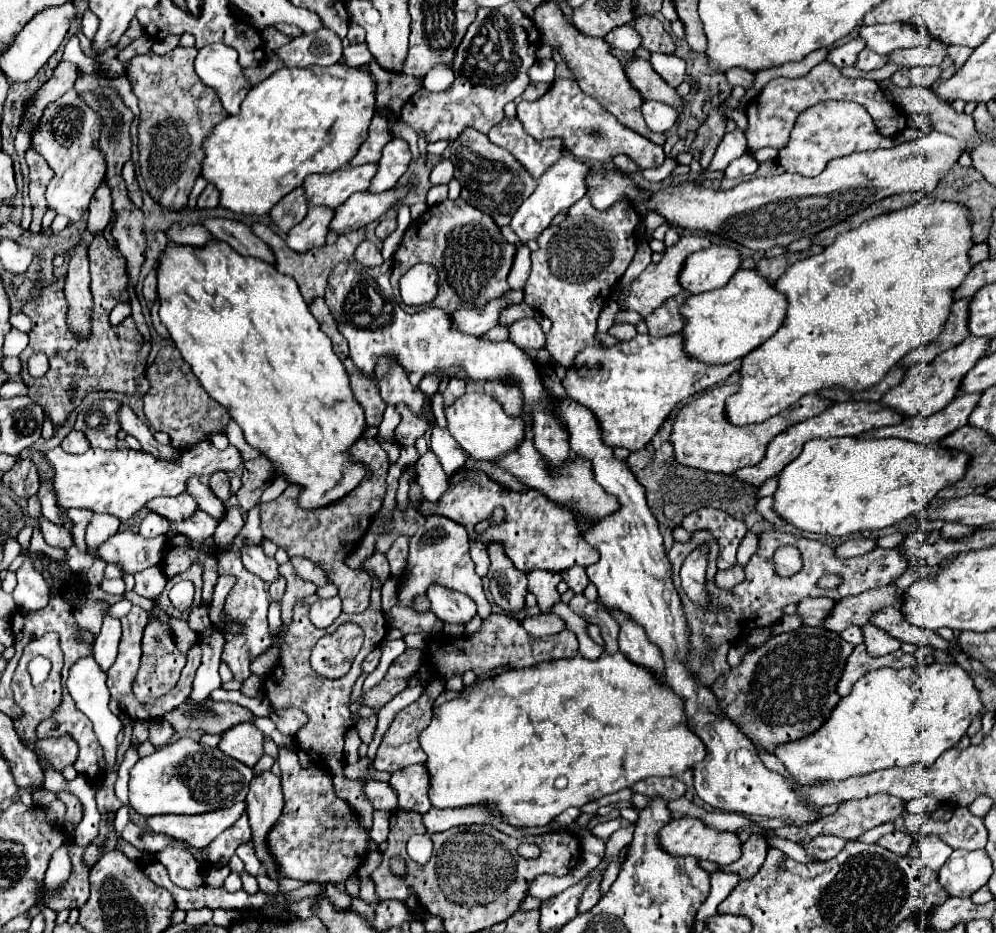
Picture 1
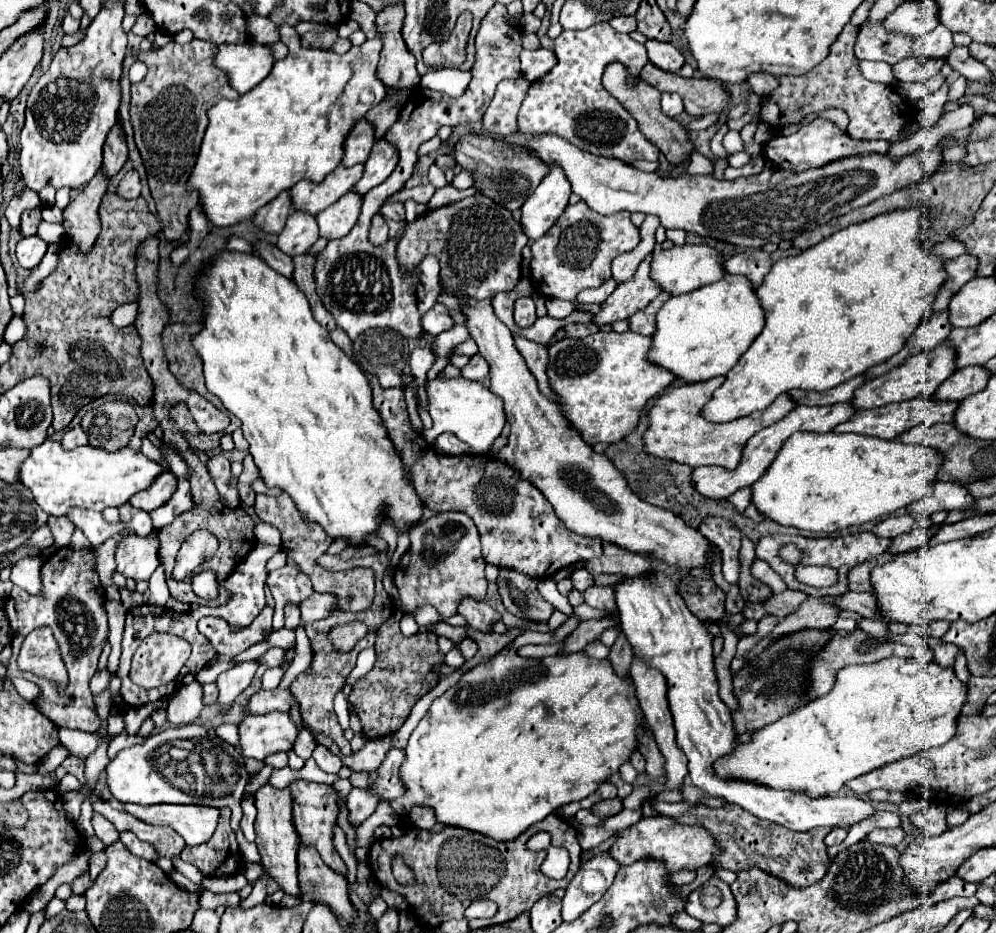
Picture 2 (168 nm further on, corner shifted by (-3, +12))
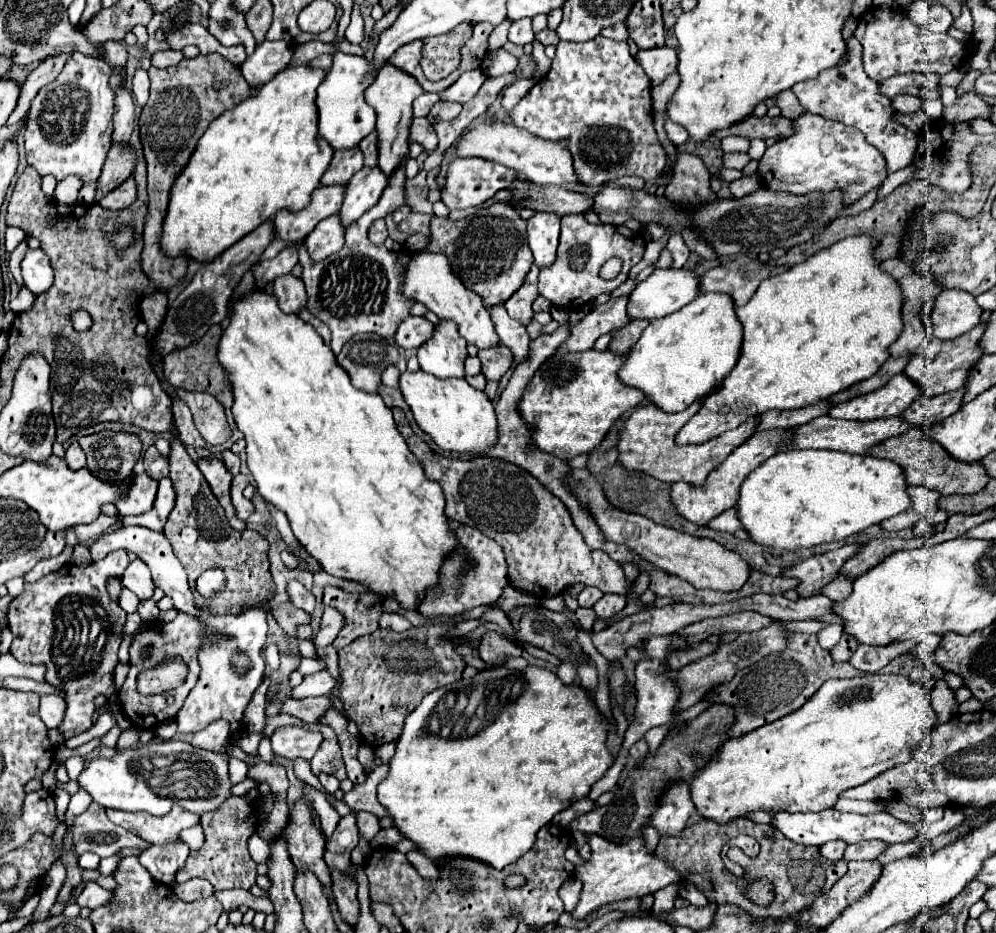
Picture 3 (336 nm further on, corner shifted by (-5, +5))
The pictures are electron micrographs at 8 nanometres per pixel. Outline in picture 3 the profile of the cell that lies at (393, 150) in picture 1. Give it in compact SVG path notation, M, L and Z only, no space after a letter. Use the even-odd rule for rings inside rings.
M361 168L345 184L345 198L339 210L343 228L349 228L353 222L361 218L361 214L373 208L379 202L385 186L387 186L387 180L385 176L381 176L379 168Z

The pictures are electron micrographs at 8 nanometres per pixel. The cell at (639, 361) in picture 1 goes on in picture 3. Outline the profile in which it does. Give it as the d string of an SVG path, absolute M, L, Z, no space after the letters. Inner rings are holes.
M587 350L587 352L569 352L569 354L555 354L551 356L529 380L525 386L521 398L519 398L519 414L527 422L527 426L533 432L533 442L539 450L557 456L559 460L571 460L577 454L587 454L591 452L607 434L607 430L613 426L613 422L623 416L627 410L633 410L637 404L645 400L641 392L623 386L617 380L617 372L623 364L625 356L613 356L609 350L597 352L597 350Z

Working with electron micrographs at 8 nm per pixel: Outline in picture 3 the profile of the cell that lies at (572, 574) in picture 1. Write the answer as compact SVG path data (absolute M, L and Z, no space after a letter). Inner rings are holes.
M583 588L583 590L579 592L579 596L577 596L577 602L579 602L579 606L593 608L593 604L595 604L601 596L603 596L603 592L597 590L597 588Z

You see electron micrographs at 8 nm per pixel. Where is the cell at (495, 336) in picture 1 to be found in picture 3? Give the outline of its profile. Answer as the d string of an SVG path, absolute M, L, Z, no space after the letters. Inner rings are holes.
M441 320L433 336L417 348L417 358L421 370L433 374L437 378L463 378L465 358L467 358L467 342L459 336L453 320Z

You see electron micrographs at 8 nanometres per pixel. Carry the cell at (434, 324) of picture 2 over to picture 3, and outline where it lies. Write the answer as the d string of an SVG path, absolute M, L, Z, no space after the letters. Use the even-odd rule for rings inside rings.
M409 316L397 326L395 342L399 348L405 348L405 350L419 348L421 344L425 344L425 340L429 340L429 336L433 334L433 328L435 326L423 316Z

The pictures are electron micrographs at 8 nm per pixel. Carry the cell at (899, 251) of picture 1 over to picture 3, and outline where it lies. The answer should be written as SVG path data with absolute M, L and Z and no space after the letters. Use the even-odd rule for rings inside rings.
M851 236L851 238L845 238L821 252L817 252L817 256L811 256L809 260L797 264L797 266L791 266L787 268L785 272L773 276L773 278L767 278L765 282L759 284L757 292L753 294L753 298L735 310L739 322L743 324L743 342L741 342L741 354L739 354L739 360L735 364L735 368L725 376L725 380L711 392L707 394L707 398L703 400L703 408L677 432L675 440L677 444L703 444L711 438L717 438L719 434L727 432L727 430L733 430L737 428L739 424L743 424L749 416L757 416L757 414L763 414L767 410L795 410L795 408L803 408L803 406L809 406L809 404L815 404L819 400L825 400L829 398L831 394L837 394L869 376L873 376L873 372L877 372L877 368L881 368L881 364L889 358L889 344L893 344L893 340L897 340L897 336L901 334L901 302L903 302L903 296L899 292L899 284L889 276L885 274L879 264L873 260L873 244L869 244L869 240L865 240L863 236Z

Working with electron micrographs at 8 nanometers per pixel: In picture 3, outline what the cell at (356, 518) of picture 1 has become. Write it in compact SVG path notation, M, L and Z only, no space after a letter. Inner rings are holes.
M325 606L323 618L321 618L321 630L319 630L319 634L313 638L313 644L315 644L315 646L329 646L329 644L335 640L337 632L341 630L341 624L343 624L341 614L339 614L335 608Z

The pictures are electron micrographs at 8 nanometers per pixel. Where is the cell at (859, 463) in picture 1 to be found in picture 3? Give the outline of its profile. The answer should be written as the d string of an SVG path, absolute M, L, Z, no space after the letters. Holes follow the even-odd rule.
M789 450L789 452L777 452L775 456L767 458L765 464L761 464L759 468L755 468L755 472L749 472L749 476L743 480L741 488L739 488L739 498L737 498L737 518L741 522L741 526L747 530L747 534L751 536L751 540L755 544L767 546L767 548L777 548L777 550L797 550L797 548L811 548L823 542L839 542L845 540L851 534L857 534L873 524L879 524L899 512L903 512L905 508L909 508L909 496L905 496L905 476L901 476L901 468L897 468L897 464L893 464L891 460L873 460L871 456L849 456L847 452L833 452L833 450Z

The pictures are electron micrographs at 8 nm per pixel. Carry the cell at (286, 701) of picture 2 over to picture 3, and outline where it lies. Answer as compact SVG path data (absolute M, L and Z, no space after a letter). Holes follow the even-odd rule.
M331 694L325 696L317 696L317 698L301 698L301 700L285 700L283 702L283 712L301 718L303 722L311 724L311 722L319 722L323 718L323 714L333 706L333 698Z

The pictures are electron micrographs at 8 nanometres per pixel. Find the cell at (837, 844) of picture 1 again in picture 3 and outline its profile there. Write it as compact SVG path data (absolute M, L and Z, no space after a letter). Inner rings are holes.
M835 840L835 842L823 844L819 850L821 850L821 856L827 860L841 860L845 848L847 848L847 844L841 844L841 840Z

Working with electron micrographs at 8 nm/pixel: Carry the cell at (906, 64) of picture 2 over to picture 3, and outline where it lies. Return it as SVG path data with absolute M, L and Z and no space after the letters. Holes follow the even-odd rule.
M897 74L879 82L879 94L893 98L897 94L911 94L919 98L929 98L929 92L939 86L939 76L931 74Z

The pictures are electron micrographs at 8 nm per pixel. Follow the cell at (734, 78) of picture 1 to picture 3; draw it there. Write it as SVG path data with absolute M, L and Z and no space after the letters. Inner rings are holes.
M791 90L781 92L781 96L777 96L775 100L777 100L777 106L781 108L781 112L783 112L783 116L785 116L785 118L797 120L799 116L803 116L803 114L807 112L807 110L799 104L799 100L795 98L795 94L793 94Z

